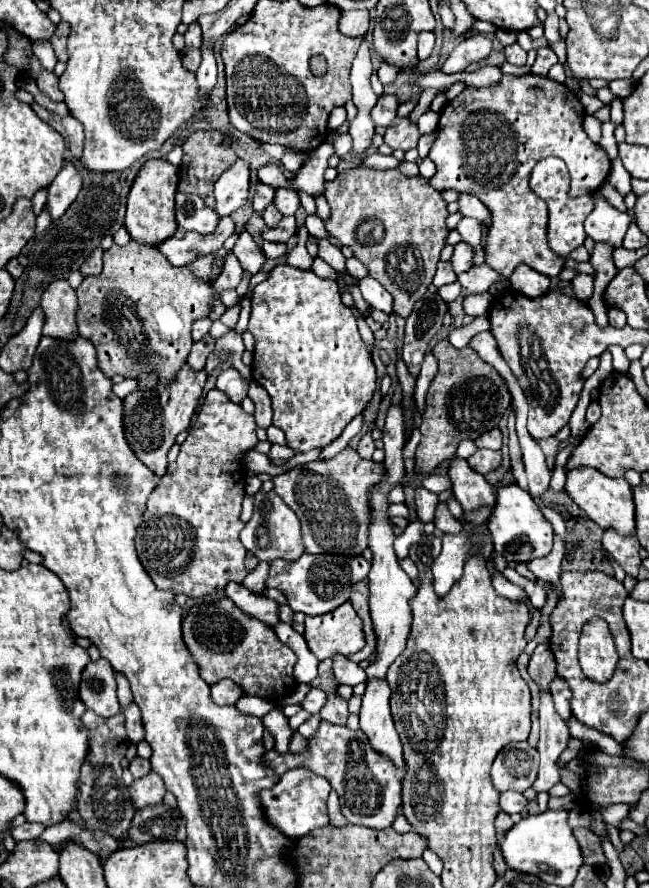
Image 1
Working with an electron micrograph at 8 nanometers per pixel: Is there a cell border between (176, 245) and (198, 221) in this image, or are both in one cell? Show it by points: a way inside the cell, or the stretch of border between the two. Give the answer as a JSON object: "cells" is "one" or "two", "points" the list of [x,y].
{"cells":"two","points":[[178,228],[193,231],[194,233],[199,233],[202,235],[212,234],[215,231],[215,228],[217,227],[217,224],[219,223],[220,219]]}

